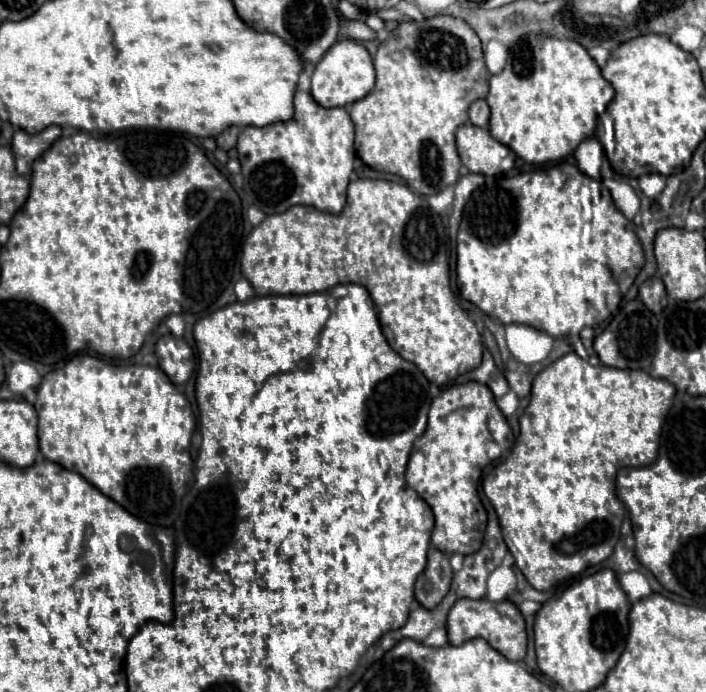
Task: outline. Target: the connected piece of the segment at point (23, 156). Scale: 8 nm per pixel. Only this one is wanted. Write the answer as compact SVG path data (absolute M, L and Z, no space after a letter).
M50 126L40 134L28 134L24 130L16 130L12 136L12 150L16 156L18 174L30 174L32 162L42 156L62 134L60 126Z

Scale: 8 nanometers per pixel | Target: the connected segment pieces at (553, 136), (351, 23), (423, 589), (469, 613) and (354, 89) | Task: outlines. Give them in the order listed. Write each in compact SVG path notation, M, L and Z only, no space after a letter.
M528 34L512 46L506 68L490 78L490 92L486 98L492 110L490 134L530 164L562 160L570 156L582 140L594 136L598 117L606 111L612 98L614 88L604 80L598 64L576 40L540 38L536 34Z
M342 18L342 28L340 28L340 34L342 36L348 36L348 38L354 38L354 40L376 40L378 34L368 28L364 22L356 22L356 20L348 20L348 18Z
M430 548L428 564L426 564L424 572L418 576L416 586L414 586L414 598L424 608L434 608L448 594L450 582L452 582L450 556L436 548Z
M460 598L448 612L446 632L448 632L448 642L454 646L464 644L466 640L472 640L472 638L484 638L494 650L498 650L508 660L520 662L526 656L528 638L526 638L524 618L512 602L490 602L486 598L482 600Z
M340 38L316 64L314 74L312 74L310 94L320 106L334 108L334 106L346 106L346 104L356 102L358 98L364 98L372 88L374 88L372 56L360 42Z

